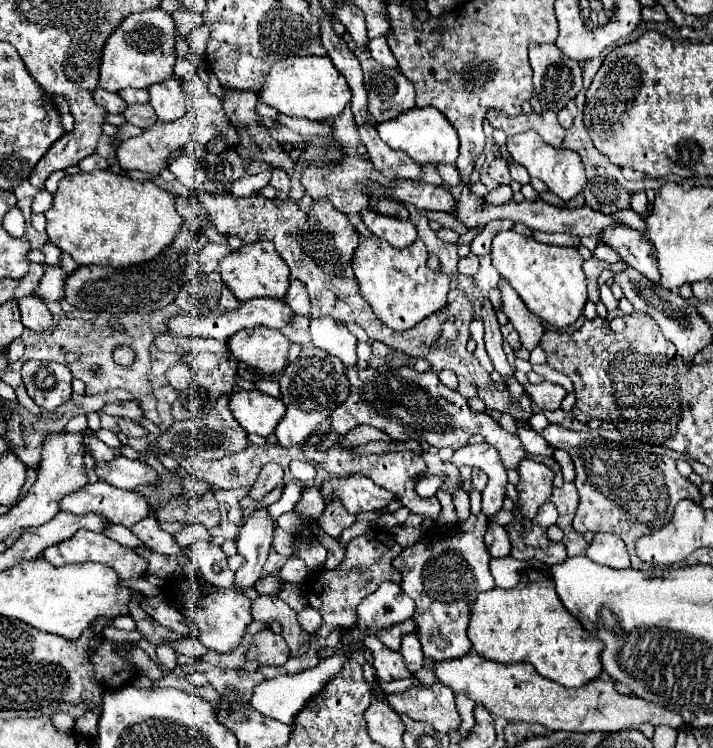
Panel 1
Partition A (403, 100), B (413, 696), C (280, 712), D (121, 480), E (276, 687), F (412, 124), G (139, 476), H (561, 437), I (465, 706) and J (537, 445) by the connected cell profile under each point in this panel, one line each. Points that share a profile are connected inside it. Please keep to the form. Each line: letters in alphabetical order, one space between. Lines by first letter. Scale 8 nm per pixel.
A
B
C E
D G
F
H
I
J

